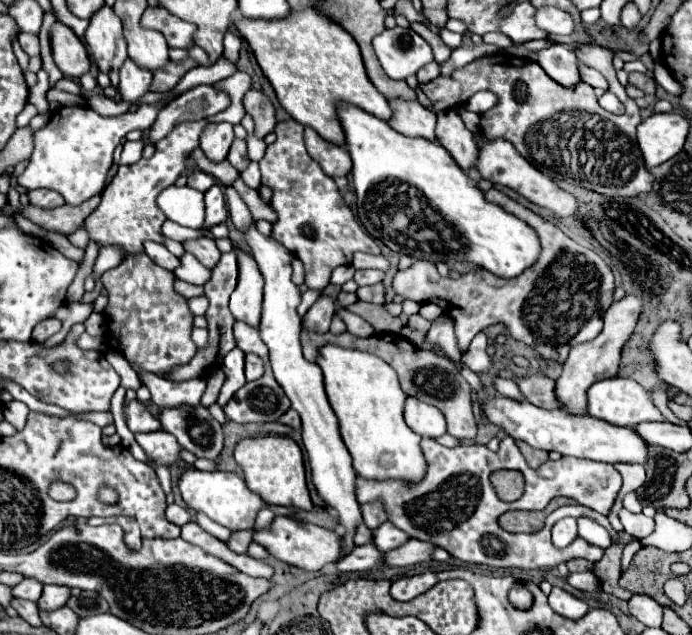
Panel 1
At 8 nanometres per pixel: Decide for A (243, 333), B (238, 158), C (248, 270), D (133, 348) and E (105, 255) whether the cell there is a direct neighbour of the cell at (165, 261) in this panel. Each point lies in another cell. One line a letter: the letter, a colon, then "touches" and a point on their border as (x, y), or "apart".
A: apart
B: apart
C: apart
D: touches (157, 264)
E: apart

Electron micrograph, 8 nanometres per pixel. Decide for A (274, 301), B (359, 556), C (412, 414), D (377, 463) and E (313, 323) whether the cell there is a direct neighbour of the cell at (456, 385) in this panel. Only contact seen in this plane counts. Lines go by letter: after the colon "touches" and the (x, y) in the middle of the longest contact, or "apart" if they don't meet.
A: touches (302, 348)
B: apart
C: touches (433, 406)
D: touches (370, 353)
E: touches (314, 330)

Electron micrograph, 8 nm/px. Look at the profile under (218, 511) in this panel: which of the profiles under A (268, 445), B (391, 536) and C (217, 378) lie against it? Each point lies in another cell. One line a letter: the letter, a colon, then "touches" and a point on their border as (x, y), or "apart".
A: touches (252, 490)
B: apart
C: apart

